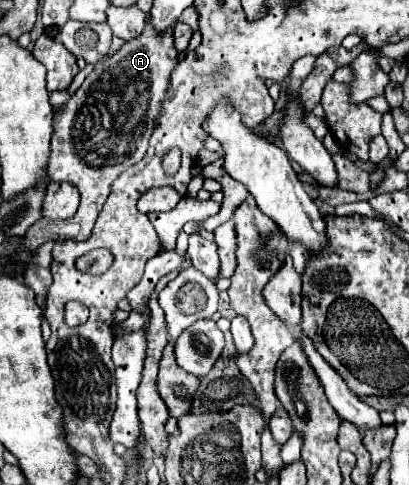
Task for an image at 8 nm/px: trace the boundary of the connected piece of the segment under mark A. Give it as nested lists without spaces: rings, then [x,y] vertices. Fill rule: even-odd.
[[[146,20],[146,28],[140,36],[124,42],[116,54],[94,66],[84,84],[68,102],[64,102],[64,110],[54,108],[54,136],[48,174],[52,182],[73,182],[82,194],[74,220],[50,222],[40,218],[28,230],[24,238],[24,246],[28,250],[36,250],[40,244],[54,238],[86,240],[92,234],[96,216],[108,198],[110,184],[122,170],[126,170],[126,166],[140,162],[148,148],[154,118],[160,114],[160,102],[166,96],[176,56],[178,52],[172,46],[172,30],[154,34],[152,24]]]

